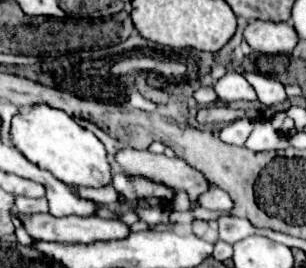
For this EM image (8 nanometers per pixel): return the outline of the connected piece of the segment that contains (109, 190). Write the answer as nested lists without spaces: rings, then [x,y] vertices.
[[[106,185],[106,187],[100,187],[100,189],[86,189],[86,187],[78,187],[78,193],[86,199],[92,199],[96,201],[98,205],[104,205],[104,207],[116,207],[120,197],[118,197],[118,191],[112,187],[112,185]]]

